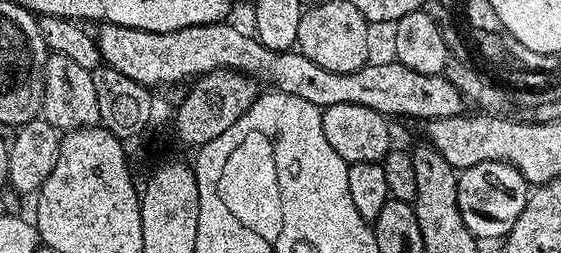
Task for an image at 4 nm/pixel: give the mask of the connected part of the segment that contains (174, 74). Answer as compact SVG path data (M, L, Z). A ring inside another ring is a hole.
M118 23L101 24L94 36L98 43L100 60L105 65L122 71L134 83L149 87L176 85L179 81L191 82L197 77L219 69L233 69L259 79L277 93L298 95L306 103L314 103L323 111L338 103L354 103L370 107L389 119L413 117L427 123L434 119L450 119L465 112L464 97L443 73L422 75L395 59L363 65L358 71L339 73L318 67L299 51L270 51L251 32L243 33L229 23L182 27L178 31L155 33L138 27L122 27Z

